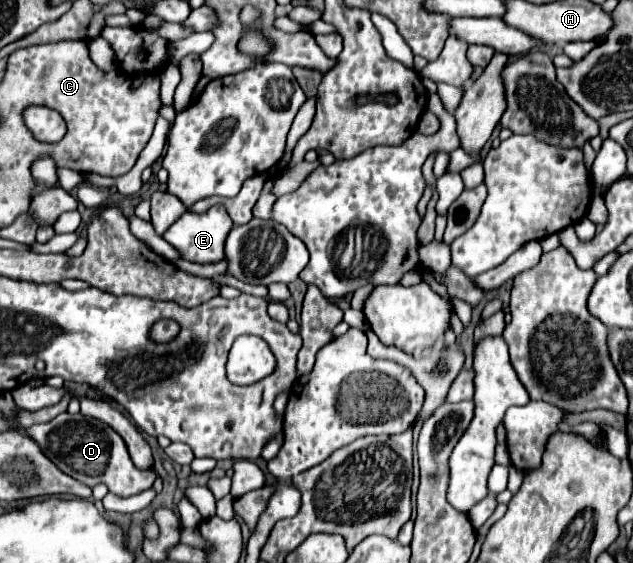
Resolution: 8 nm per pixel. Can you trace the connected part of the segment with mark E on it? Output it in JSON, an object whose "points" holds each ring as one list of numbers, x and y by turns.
{"points":[[214,205,206,213,190,213,186,211,162,237,178,251,180,259,192,261,192,263,218,263,224,259,224,241,234,227,230,215,226,213,224,205]]}

